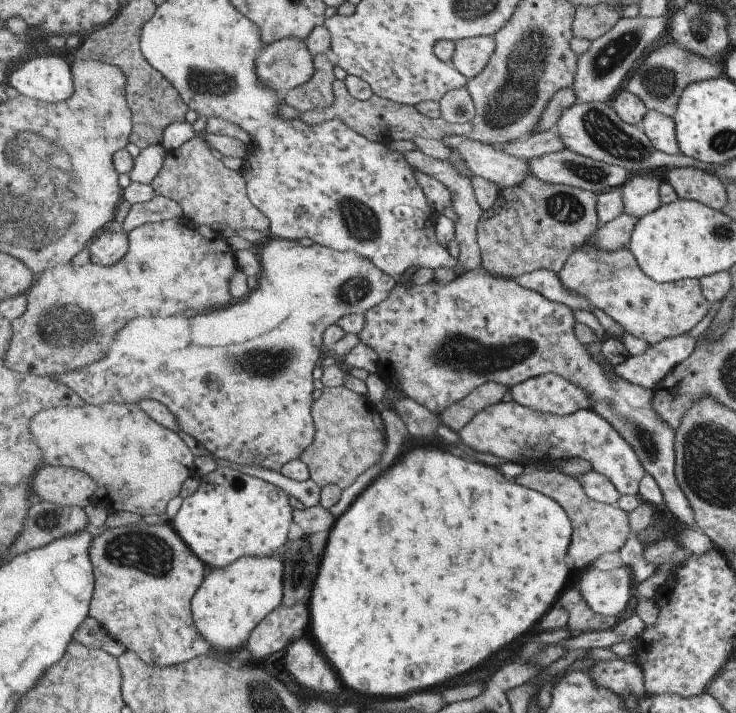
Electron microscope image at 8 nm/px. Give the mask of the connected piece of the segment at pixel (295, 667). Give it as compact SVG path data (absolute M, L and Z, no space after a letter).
M310 634L292 642L286 650L285 668L295 680L315 692L336 695L341 690L339 674L331 668Z

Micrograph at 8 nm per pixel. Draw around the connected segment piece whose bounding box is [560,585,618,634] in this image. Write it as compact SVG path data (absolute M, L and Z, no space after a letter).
M575 585L566 589L560 603L569 611L568 630L573 634L608 631L617 626L617 617L597 614Z

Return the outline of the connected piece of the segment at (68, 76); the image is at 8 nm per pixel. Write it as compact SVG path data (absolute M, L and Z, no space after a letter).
M37 56L18 66L8 77L21 95L44 103L62 103L75 92L71 64L61 56Z

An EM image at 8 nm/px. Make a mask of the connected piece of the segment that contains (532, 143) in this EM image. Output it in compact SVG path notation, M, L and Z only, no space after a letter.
M557 128L537 133L525 139L519 139L502 146L505 152L520 159L544 157L545 154L556 153L566 149L562 134Z

